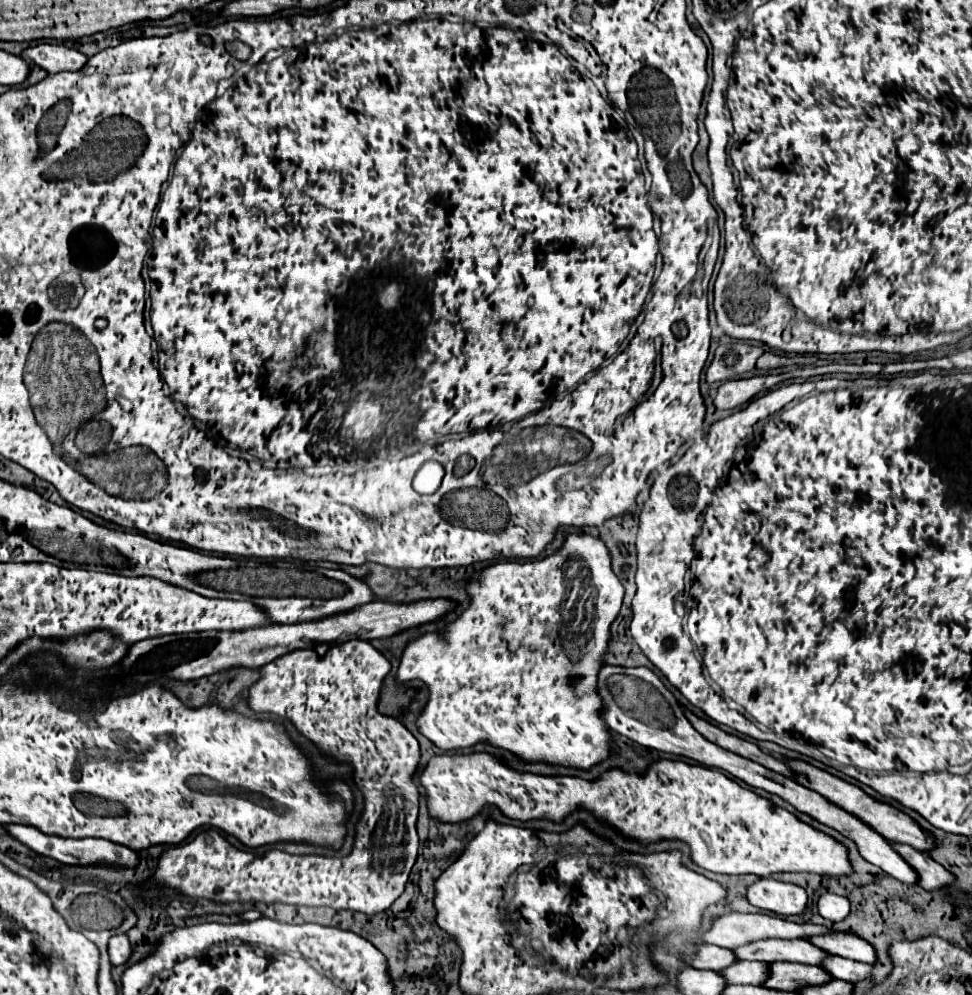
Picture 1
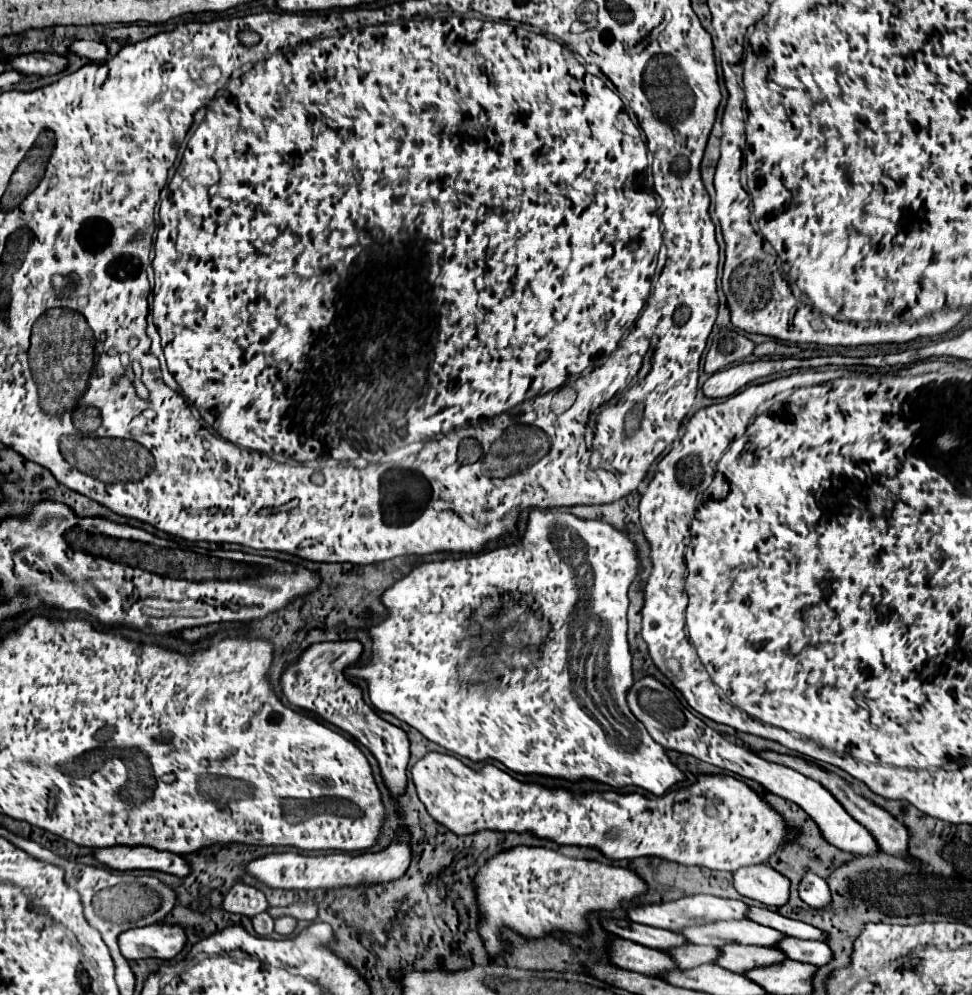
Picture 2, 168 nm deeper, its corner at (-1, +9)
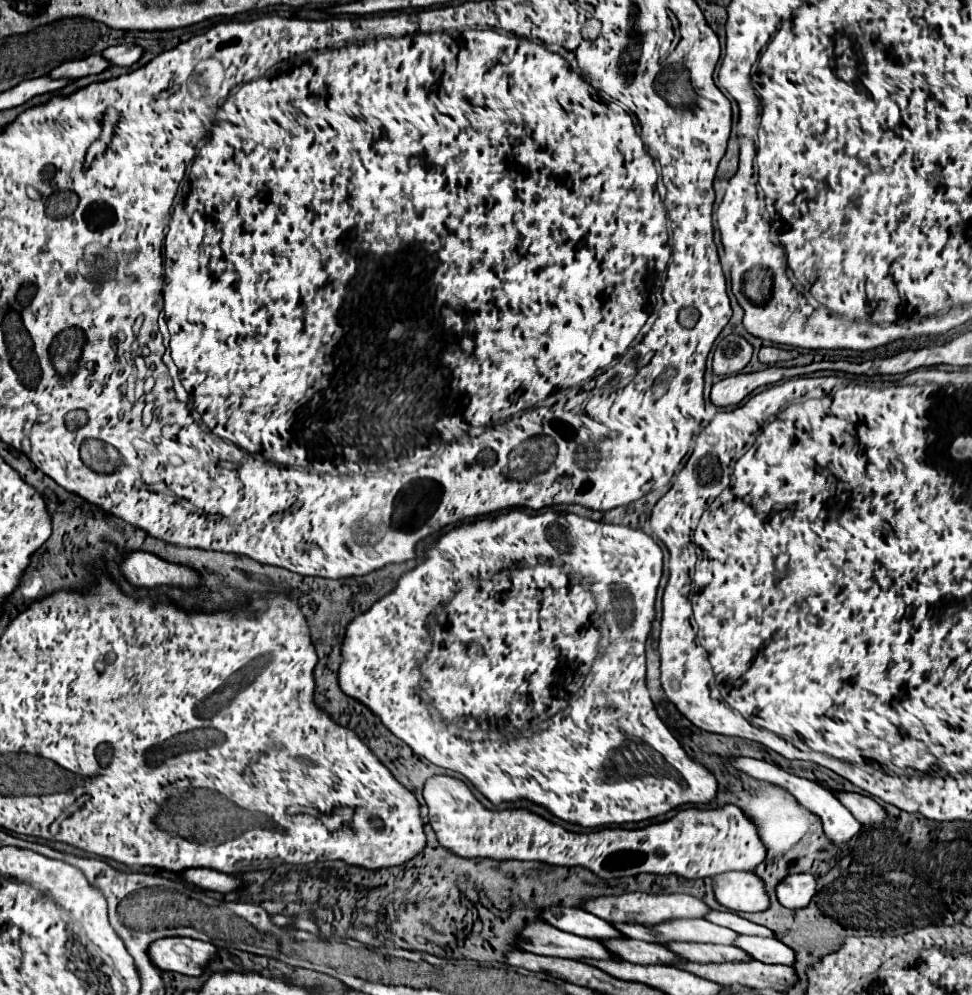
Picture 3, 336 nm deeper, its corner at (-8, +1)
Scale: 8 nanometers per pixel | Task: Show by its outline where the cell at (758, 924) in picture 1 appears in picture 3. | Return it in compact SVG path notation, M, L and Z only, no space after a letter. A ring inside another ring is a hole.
M624 894L624 896L606 896L596 898L584 904L584 910L600 916L606 922L624 922L624 924L642 924L642 926L658 926L660 922L668 922L672 918L702 918L712 912L708 904L688 894Z

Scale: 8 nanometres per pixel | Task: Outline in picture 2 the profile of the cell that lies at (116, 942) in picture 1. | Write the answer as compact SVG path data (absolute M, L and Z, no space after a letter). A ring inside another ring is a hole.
M153 924L145 928L131 928L119 938L121 954L129 960L139 958L175 958L187 942L185 930L179 924Z

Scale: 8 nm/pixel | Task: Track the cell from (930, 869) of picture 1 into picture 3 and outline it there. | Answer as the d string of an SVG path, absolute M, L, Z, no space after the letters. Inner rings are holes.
M828 788L850 812L852 816L860 822L860 824L876 824L876 822L884 822L886 810L874 802L870 796L862 796L856 792L838 792Z

